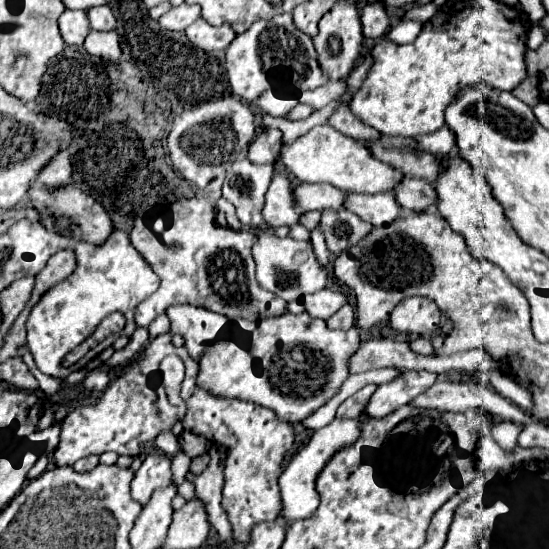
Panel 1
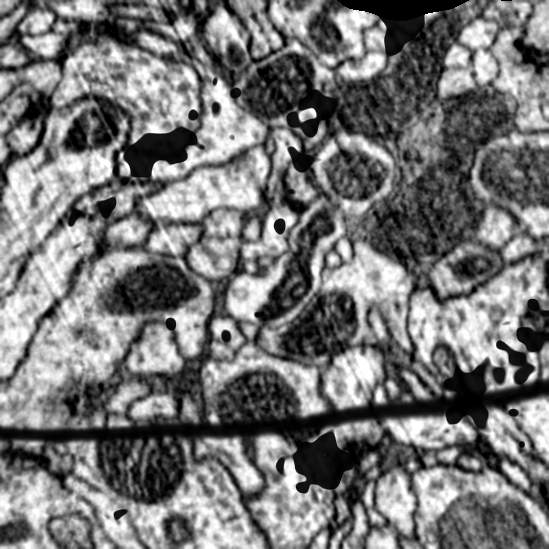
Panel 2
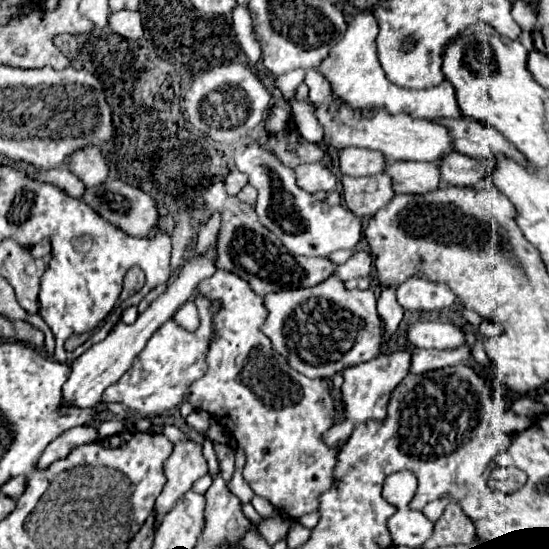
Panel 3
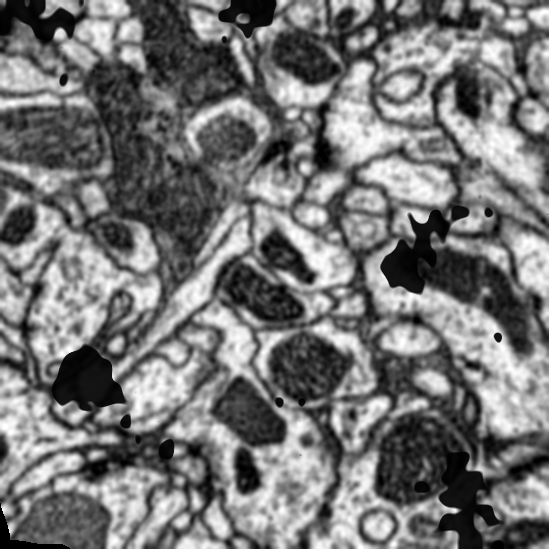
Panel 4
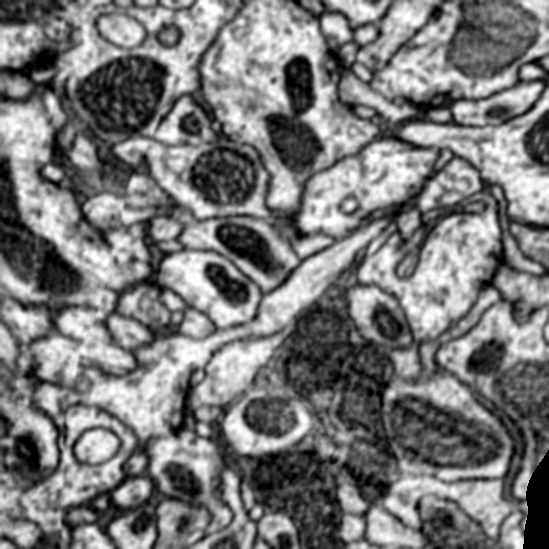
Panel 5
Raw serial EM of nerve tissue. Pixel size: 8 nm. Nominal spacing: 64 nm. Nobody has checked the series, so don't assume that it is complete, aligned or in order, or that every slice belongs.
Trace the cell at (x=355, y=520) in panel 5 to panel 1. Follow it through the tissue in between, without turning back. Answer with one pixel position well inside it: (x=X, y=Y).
(x=102, y=19)

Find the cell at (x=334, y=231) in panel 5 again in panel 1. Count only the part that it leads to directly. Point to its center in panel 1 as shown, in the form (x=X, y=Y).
(x=134, y=410)

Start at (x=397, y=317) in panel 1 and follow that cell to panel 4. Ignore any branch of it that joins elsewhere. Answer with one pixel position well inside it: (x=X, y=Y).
(x=411, y=339)

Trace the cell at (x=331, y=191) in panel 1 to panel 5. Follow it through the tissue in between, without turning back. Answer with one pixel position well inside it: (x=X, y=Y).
(x=125, y=331)

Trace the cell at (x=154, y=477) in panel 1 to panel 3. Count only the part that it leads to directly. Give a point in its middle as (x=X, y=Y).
(x=187, y=464)

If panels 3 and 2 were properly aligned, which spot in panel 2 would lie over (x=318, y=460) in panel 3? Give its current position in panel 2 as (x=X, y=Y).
(x=258, y=498)

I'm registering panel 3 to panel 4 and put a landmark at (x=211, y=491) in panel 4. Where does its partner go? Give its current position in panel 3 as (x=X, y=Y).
(x=231, y=458)

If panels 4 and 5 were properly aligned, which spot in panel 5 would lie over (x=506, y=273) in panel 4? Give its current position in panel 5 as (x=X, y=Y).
(x=9, y=269)

